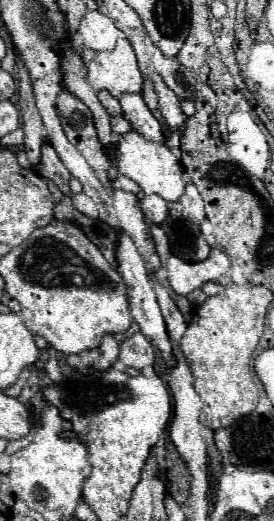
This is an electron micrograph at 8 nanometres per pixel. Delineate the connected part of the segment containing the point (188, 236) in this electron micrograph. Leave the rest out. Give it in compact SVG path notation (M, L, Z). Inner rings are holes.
M179 205L169 207L169 219L161 223L169 237L171 253L177 253L185 261L203 261L209 257L211 247L199 231L199 223L187 217Z

